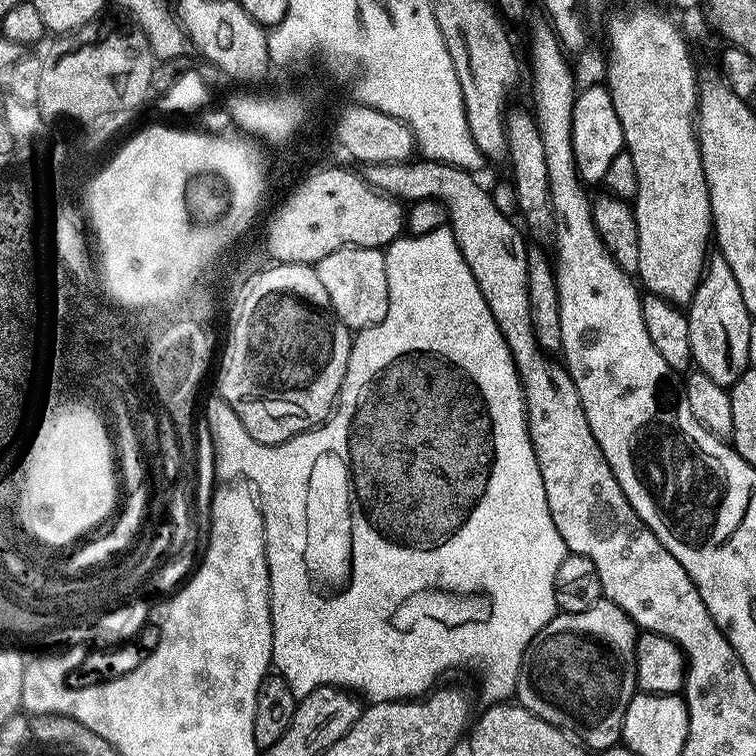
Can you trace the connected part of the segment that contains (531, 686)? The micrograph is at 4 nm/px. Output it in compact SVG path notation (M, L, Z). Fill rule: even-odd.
M599 602L593 604L585 613L563 613L557 616L544 627L544 631L536 637L530 651L526 656L526 671L523 673L520 687L518 689L519 707L525 708L530 714L534 714L538 718L542 718L546 722L550 722L555 728L562 728L569 733L575 734L589 749L592 748L597 754L603 754L609 748L617 747L621 743L622 733L624 731L624 719L628 713L628 707L632 701L632 697L637 695L638 685L636 682L636 639L638 629L632 623L630 617L625 614L617 606L607 602Z

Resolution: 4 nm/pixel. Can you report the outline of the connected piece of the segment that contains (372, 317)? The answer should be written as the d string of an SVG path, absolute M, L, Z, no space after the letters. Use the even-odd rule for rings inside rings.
M343 248L330 254L330 258L322 258L322 262L315 265L315 269L318 278L322 278L322 286L326 286L326 294L330 294L330 302L338 318L353 333L362 333L384 321L390 310L390 282L386 278L386 258L381 249Z

